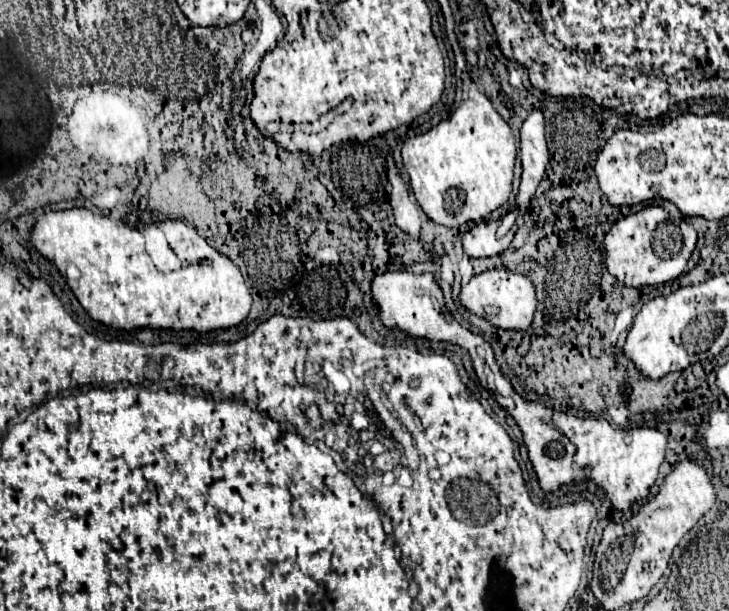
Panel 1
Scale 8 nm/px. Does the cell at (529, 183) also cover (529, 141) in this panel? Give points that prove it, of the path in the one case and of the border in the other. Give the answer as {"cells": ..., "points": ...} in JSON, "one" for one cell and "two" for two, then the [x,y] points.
{"cells":"one","points":[[527,162]]}

